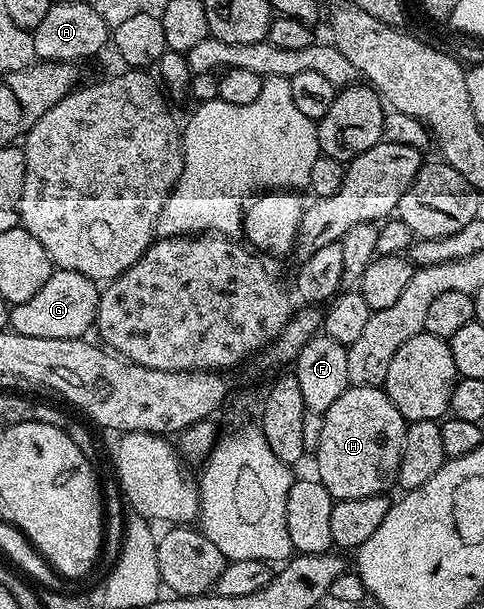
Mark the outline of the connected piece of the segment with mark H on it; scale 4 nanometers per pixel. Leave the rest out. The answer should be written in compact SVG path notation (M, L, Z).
M350 386L327 408L323 415L323 432L317 441L315 457L317 457L316 481L327 488L329 495L336 501L363 500L367 496L385 494L388 486L393 486L397 481L400 460L404 454L403 440L405 439L405 418L391 404L384 389L379 386Z

